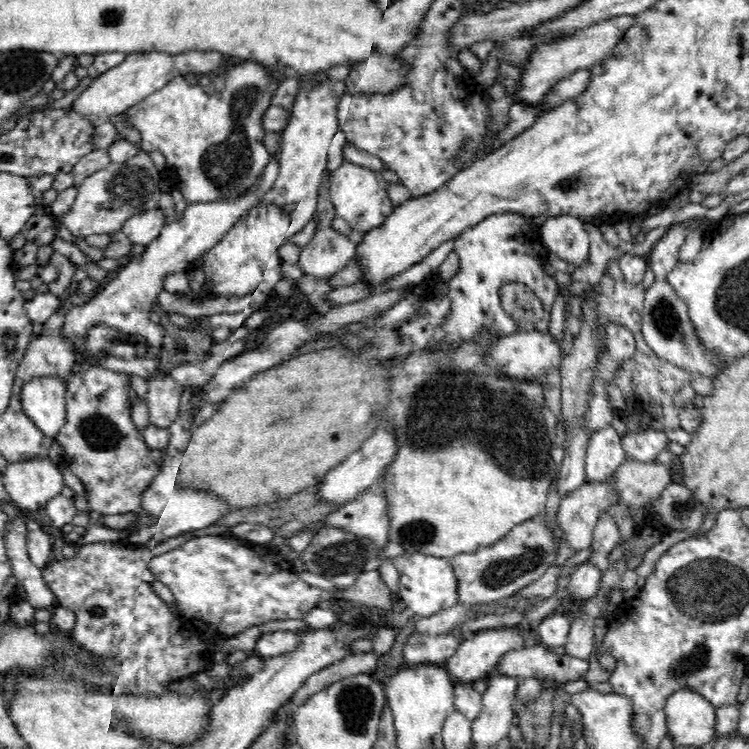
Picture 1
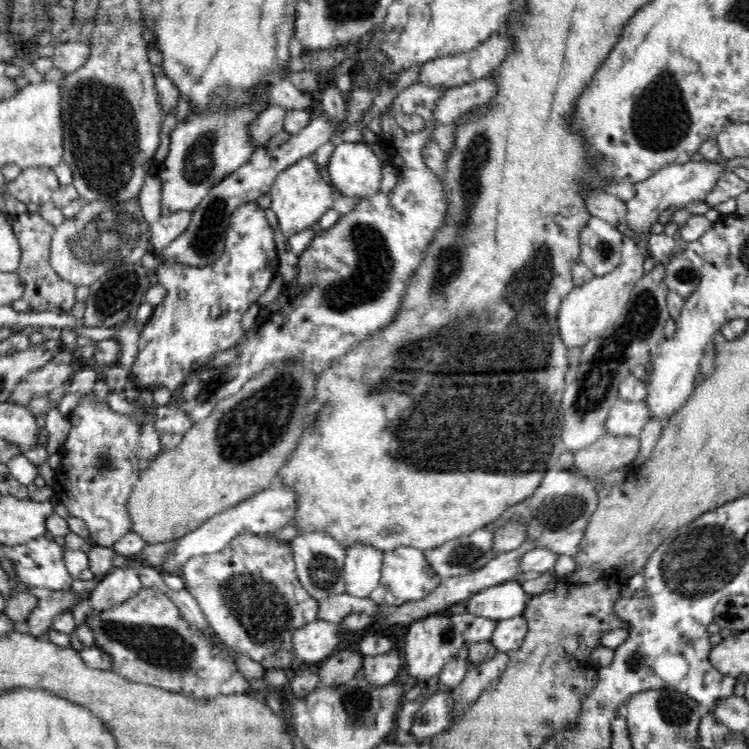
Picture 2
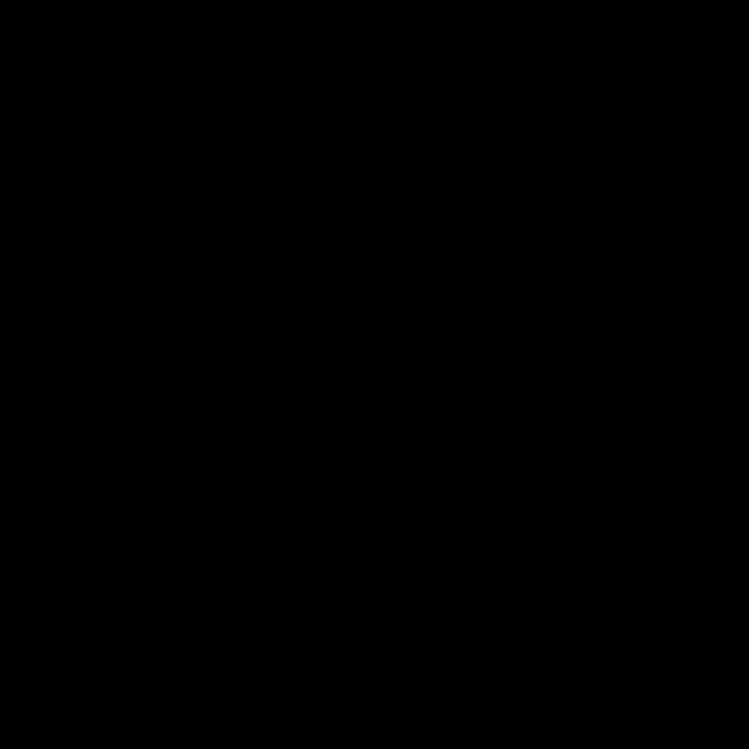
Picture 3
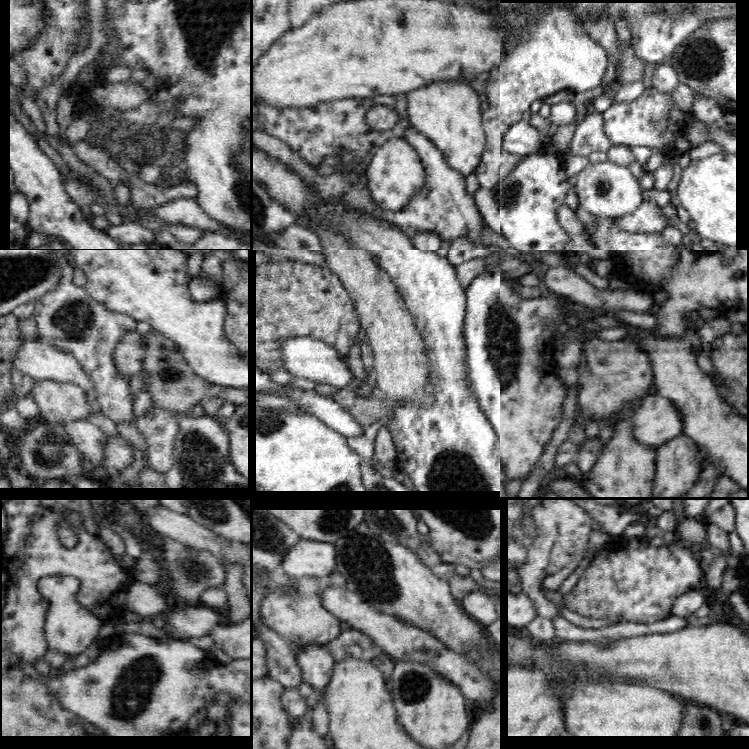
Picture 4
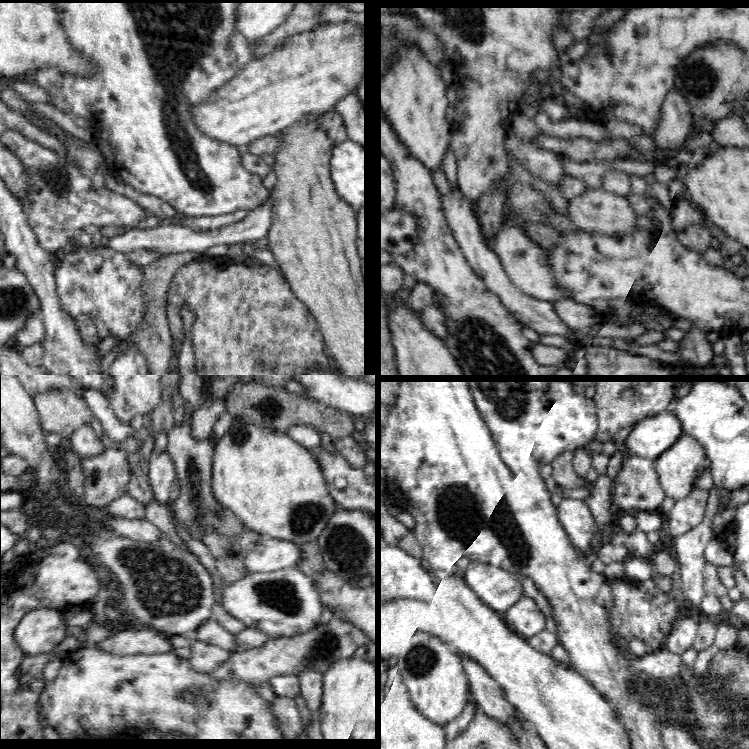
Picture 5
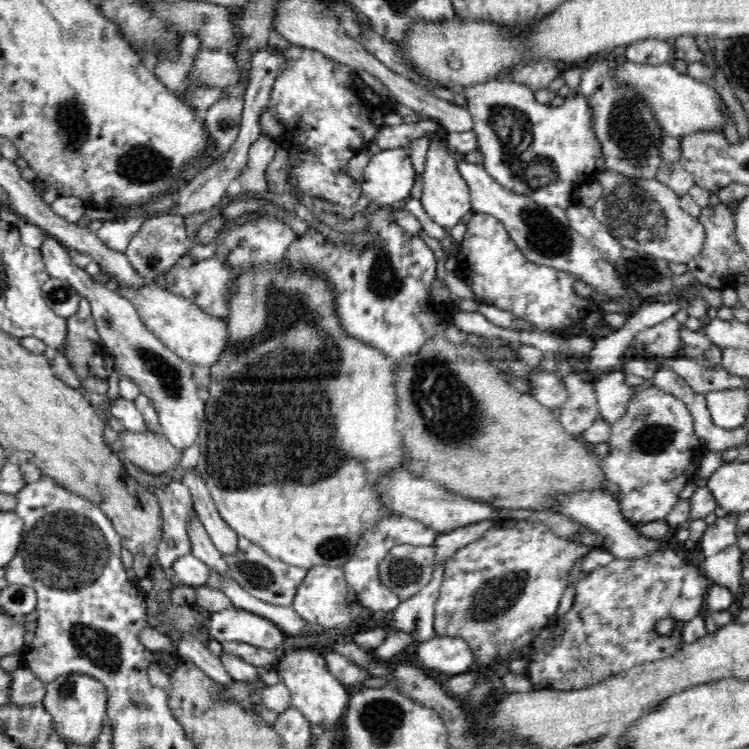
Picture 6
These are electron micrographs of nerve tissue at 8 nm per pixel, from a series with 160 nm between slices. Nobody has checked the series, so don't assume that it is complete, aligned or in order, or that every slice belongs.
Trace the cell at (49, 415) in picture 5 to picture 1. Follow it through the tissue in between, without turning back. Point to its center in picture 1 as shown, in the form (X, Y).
(637, 483)

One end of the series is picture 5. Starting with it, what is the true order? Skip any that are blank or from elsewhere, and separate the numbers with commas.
5, 4, 1, 6, 2

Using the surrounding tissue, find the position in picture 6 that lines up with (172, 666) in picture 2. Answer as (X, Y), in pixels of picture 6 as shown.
(597, 654)

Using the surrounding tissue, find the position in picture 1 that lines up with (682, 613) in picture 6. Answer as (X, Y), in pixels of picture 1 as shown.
(81, 605)

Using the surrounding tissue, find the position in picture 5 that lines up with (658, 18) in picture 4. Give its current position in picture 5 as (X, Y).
(663, 40)

